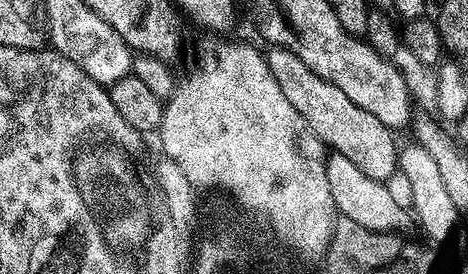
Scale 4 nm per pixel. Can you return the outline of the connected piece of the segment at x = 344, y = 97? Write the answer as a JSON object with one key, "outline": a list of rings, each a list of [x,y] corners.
{"outline":[[[277,46],[267,49],[264,55],[268,70],[272,70],[272,78],[276,78],[276,83],[280,85],[280,90],[284,90],[288,102],[292,102],[292,106],[300,110],[300,118],[308,122],[308,126],[327,149],[344,154],[344,158],[349,158],[361,172],[368,174],[368,178],[385,182],[393,172],[398,171],[398,151],[396,144],[390,141],[391,129],[386,128],[380,118],[368,114],[368,110],[360,110],[360,106],[356,106],[356,102],[352,102],[348,94],[342,93],[337,86],[332,86],[332,82],[320,78],[320,74],[300,62],[300,58],[292,54],[292,50]]]}

